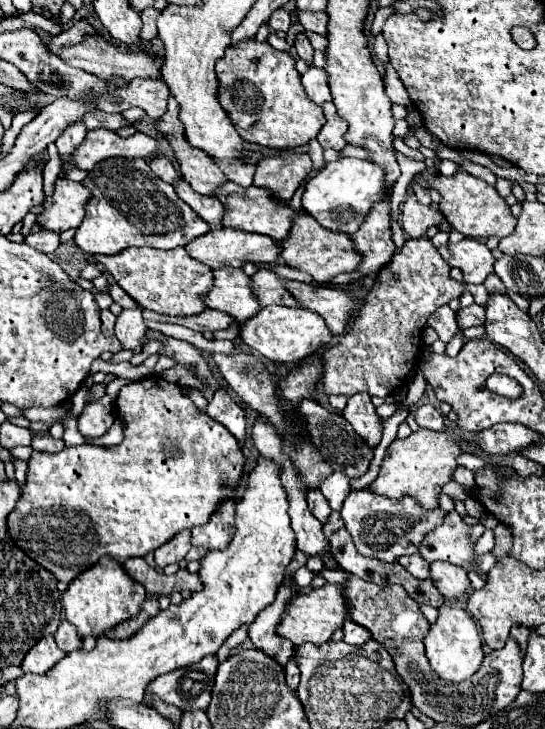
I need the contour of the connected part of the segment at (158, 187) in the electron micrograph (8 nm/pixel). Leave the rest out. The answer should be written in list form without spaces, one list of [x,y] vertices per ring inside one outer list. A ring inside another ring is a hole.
[[[106,158],[88,172],[82,184],[90,188],[90,198],[74,242],[88,254],[118,254],[130,246],[172,250],[212,230],[176,196],[170,184],[152,174],[142,158]]]

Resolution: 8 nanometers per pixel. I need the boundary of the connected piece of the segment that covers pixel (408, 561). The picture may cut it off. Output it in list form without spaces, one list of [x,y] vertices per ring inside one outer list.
[[[410,554],[410,556],[402,556],[398,558],[398,564],[402,568],[406,568],[406,572],[410,572],[414,578],[418,580],[426,580],[430,578],[430,564],[420,556],[420,554]]]

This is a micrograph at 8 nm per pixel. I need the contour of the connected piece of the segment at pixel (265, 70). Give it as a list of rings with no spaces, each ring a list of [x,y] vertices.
[[[256,40],[230,46],[224,58],[216,62],[220,80],[218,100],[230,114],[242,140],[274,150],[292,150],[318,136],[326,118],[322,108],[306,96],[294,64],[296,60],[288,52],[280,52],[268,42]]]

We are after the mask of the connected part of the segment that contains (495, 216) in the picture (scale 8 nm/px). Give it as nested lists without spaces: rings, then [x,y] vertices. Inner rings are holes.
[[[462,166],[454,172],[454,176],[450,176],[450,178],[438,176],[438,178],[432,178],[430,184],[442,196],[440,210],[444,214],[444,218],[448,220],[448,224],[452,228],[462,232],[464,236],[472,236],[472,238],[498,236],[498,238],[504,238],[506,234],[514,232],[516,218],[512,216],[510,206],[506,204],[506,200],[496,192],[496,188],[492,184],[488,184],[480,178],[474,178]]]

